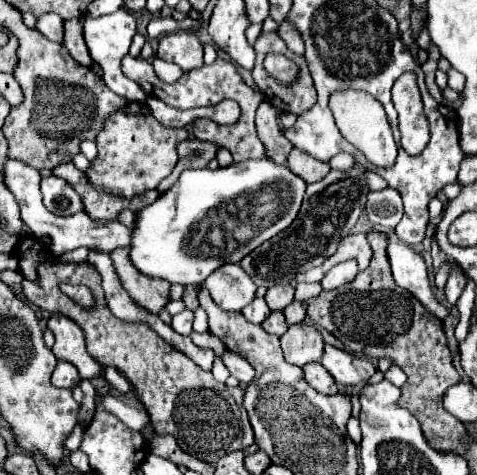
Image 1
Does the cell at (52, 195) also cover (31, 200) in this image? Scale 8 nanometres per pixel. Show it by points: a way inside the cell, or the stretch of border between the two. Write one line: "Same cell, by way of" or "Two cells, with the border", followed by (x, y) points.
Two cells, with the border (42, 178), (40, 182), (42, 200), (45, 207), (53, 215), (66, 217), (80, 213), (82, 210)

